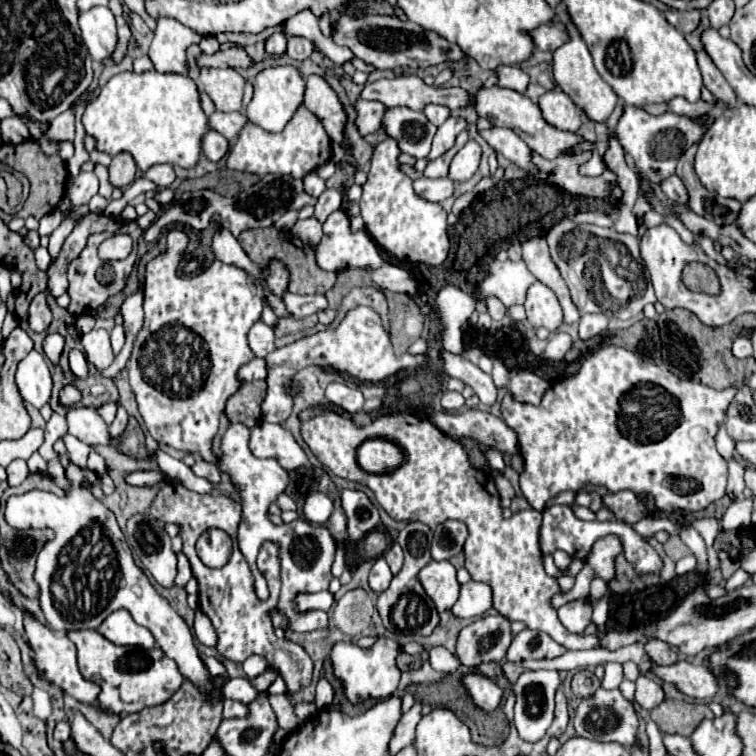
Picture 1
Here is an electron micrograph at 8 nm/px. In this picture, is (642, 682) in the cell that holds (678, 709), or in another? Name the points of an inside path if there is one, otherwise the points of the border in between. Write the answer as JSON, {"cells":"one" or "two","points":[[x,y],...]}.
{"cells":"two","points":[[648,713],[651,710],[653,710],[653,708],[659,706],[659,704],[661,704],[661,702],[663,702],[663,700],[665,700],[666,698]]}

